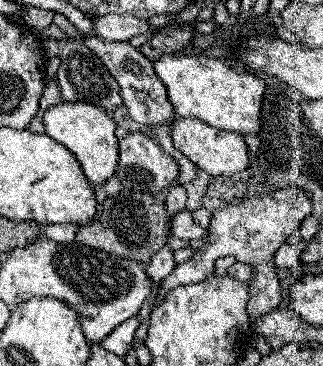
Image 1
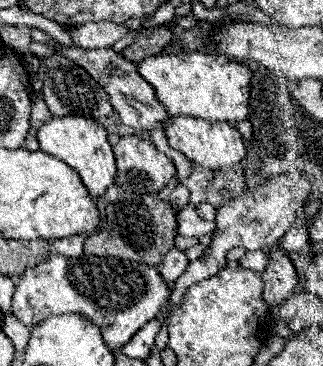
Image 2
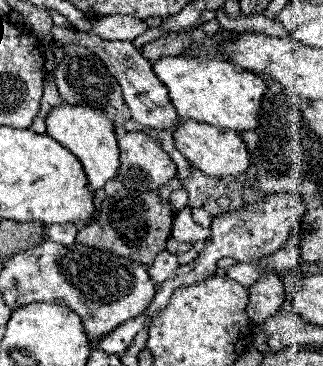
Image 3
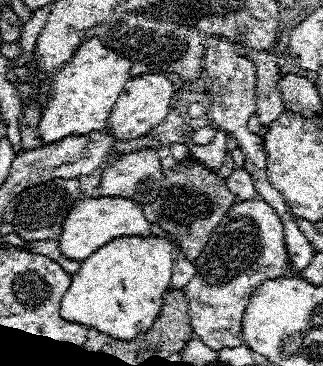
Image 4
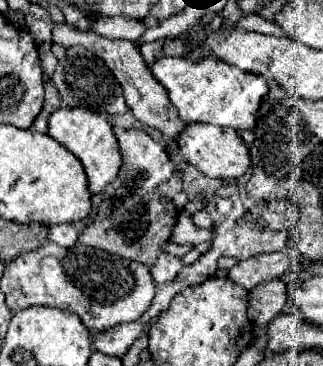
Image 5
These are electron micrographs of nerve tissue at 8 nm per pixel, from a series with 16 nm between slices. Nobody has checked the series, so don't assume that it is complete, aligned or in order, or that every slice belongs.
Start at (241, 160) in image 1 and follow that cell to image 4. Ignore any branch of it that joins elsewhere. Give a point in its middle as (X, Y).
(145, 101)

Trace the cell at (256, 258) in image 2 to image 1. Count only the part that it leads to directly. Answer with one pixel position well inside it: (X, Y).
(243, 272)

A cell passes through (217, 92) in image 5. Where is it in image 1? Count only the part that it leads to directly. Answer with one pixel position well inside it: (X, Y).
(203, 88)

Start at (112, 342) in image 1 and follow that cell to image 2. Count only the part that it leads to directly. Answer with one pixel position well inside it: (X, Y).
(140, 346)

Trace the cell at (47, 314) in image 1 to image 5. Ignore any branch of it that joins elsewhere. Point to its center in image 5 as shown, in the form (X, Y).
(46, 356)

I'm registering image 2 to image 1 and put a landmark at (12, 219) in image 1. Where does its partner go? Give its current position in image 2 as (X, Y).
(18, 239)

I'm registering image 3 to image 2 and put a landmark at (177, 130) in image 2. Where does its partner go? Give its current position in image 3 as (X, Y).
(184, 133)

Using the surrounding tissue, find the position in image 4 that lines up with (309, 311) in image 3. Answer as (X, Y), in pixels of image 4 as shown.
(322, 57)

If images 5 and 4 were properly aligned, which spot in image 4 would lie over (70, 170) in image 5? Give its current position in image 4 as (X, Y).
(122, 249)

